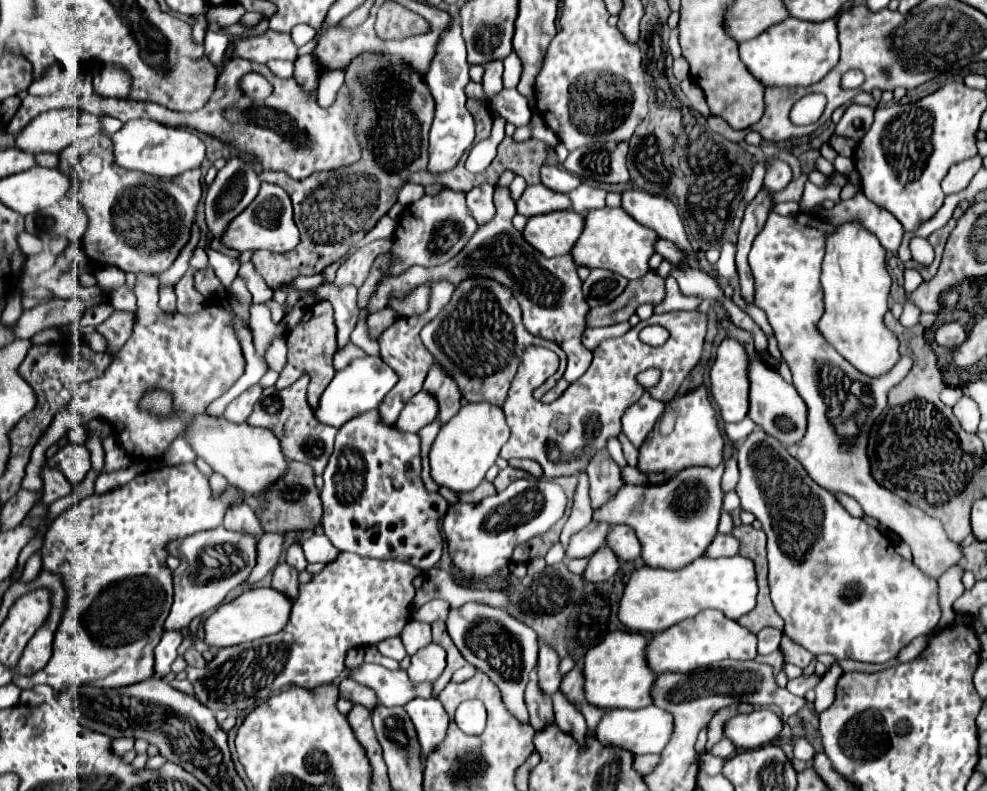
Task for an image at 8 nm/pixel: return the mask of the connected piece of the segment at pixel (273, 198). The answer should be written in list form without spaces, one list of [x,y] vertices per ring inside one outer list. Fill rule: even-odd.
[[[262,182],[262,188],[256,200],[240,216],[236,216],[236,220],[232,220],[232,224],[228,226],[228,232],[222,236],[222,244],[238,252],[258,250],[258,248],[272,250],[272,252],[288,252],[298,242],[300,238],[298,238],[298,228],[292,218],[292,200],[284,188],[270,182]],[[262,218],[266,224],[262,222]]]

